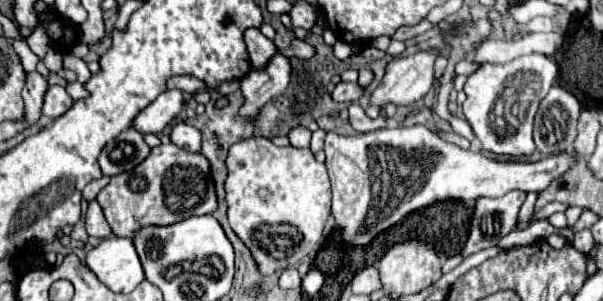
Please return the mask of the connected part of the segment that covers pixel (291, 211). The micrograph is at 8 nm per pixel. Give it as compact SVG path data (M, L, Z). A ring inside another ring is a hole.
M251 136L229 146L227 154L227 218L233 232L249 248L261 274L269 276L299 264L319 240L331 212L329 174L309 148L275 146L271 140Z

